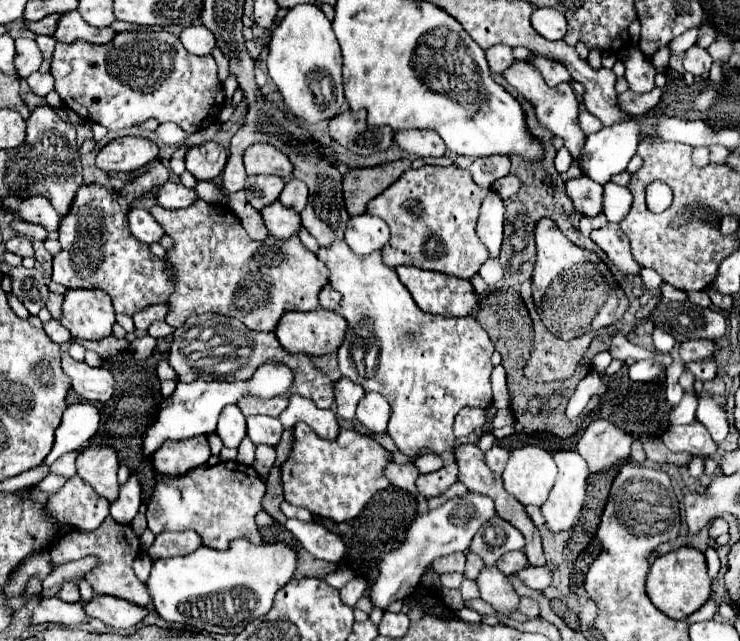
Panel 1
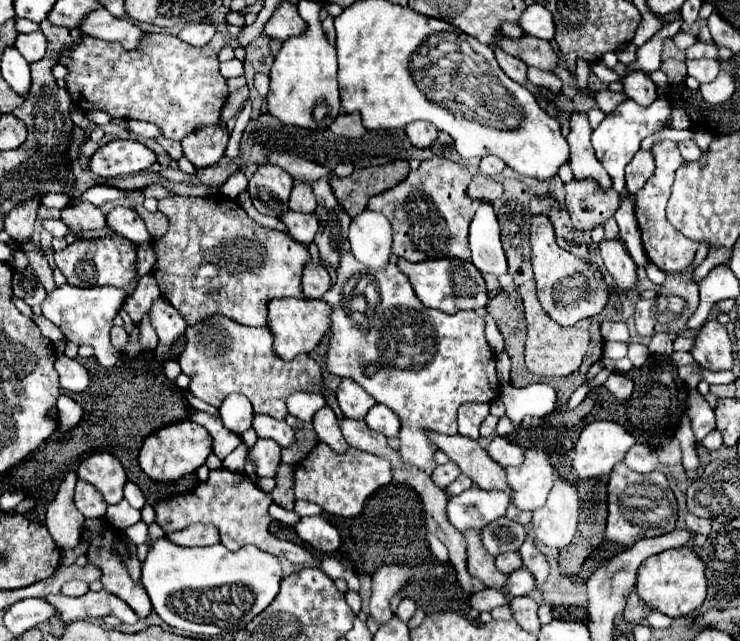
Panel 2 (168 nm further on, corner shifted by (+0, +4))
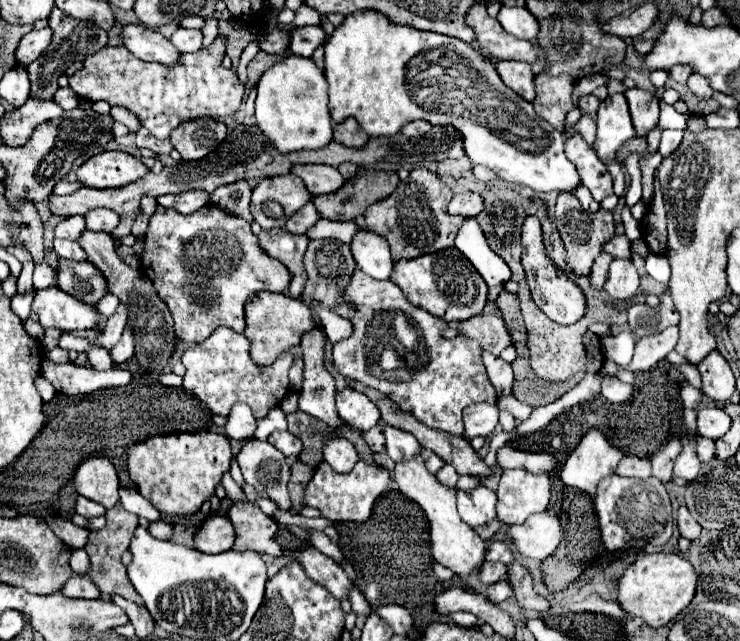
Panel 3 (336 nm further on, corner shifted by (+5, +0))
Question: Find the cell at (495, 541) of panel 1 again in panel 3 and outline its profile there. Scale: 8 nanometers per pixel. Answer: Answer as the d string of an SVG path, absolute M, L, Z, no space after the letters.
M494 540L494 542L490 544L490 548L486 550L486 560L512 564L514 552L512 552L512 548L510 548L510 544L508 544L506 540Z

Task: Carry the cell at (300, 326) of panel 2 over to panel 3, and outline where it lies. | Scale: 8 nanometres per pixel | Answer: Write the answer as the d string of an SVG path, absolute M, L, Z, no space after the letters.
M260 292L246 304L246 330L250 340L250 356L260 366L270 366L282 352L298 346L302 336L314 328L310 308L302 300L294 300L286 294Z

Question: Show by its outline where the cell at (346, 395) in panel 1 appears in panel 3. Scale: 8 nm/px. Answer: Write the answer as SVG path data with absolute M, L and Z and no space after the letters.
M350 386L336 394L336 408L346 424L362 432L374 428L380 422L380 410L376 408L376 404Z

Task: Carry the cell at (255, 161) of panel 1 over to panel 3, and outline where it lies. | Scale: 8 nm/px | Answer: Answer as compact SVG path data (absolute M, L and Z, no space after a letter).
M296 164L292 166L292 174L300 176L314 196L336 192L344 184L340 172L334 166L326 164Z

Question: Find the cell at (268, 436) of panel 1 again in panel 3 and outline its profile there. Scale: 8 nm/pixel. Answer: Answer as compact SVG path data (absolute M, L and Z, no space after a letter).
M272 432L270 436L268 436L268 442L270 444L274 444L284 456L288 456L288 458L298 458L298 454L302 452L302 442L300 442L300 438L296 438L296 436L292 436L290 432Z

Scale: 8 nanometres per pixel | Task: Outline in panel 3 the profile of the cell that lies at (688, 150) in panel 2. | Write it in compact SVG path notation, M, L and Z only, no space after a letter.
M664 130L662 132L662 142L660 142L660 156L662 158L668 158L682 142L682 136L684 136L684 130Z

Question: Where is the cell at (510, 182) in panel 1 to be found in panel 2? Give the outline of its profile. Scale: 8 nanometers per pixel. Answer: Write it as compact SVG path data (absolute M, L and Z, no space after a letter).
M483 174L473 176L473 180L471 180L471 184L469 184L469 190L467 190L467 196L469 196L469 198L481 200L481 202L493 202L493 200L497 200L501 194L503 194L503 186L501 186L497 180L487 178L487 176L483 176Z

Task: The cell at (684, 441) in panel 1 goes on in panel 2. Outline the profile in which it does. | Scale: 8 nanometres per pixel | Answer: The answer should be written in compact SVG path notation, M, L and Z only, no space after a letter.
M691 390L691 394L689 394L687 416L691 418L697 442L701 442L717 426L715 424L715 412L713 412L713 408L709 406L709 402L697 390Z

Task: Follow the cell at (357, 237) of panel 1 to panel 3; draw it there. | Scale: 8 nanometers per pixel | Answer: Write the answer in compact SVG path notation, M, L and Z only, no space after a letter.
M360 228L360 232L356 232L350 242L350 250L362 272L376 280L390 278L394 260L390 258L388 242L382 236L376 236L376 232L368 228Z

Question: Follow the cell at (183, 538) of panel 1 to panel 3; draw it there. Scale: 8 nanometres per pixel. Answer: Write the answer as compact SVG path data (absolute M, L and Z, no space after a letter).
M208 516L194 534L194 548L208 554L230 550L234 544L234 528L226 516Z

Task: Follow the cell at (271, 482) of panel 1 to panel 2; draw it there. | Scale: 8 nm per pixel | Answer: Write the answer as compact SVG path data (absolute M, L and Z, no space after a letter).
M281 464L279 472L277 472L277 486L275 486L273 494L271 494L273 502L277 502L279 506L283 506L285 510L293 510L293 506L295 506L293 472L295 472L293 464Z

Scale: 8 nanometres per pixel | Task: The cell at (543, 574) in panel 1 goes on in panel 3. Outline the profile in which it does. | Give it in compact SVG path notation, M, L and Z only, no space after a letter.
M500 580L500 582L496 582L496 584L492 584L488 588L486 596L488 596L488 600L492 604L500 604L502 600L506 600L506 598L512 596L512 584L508 584L508 580Z

